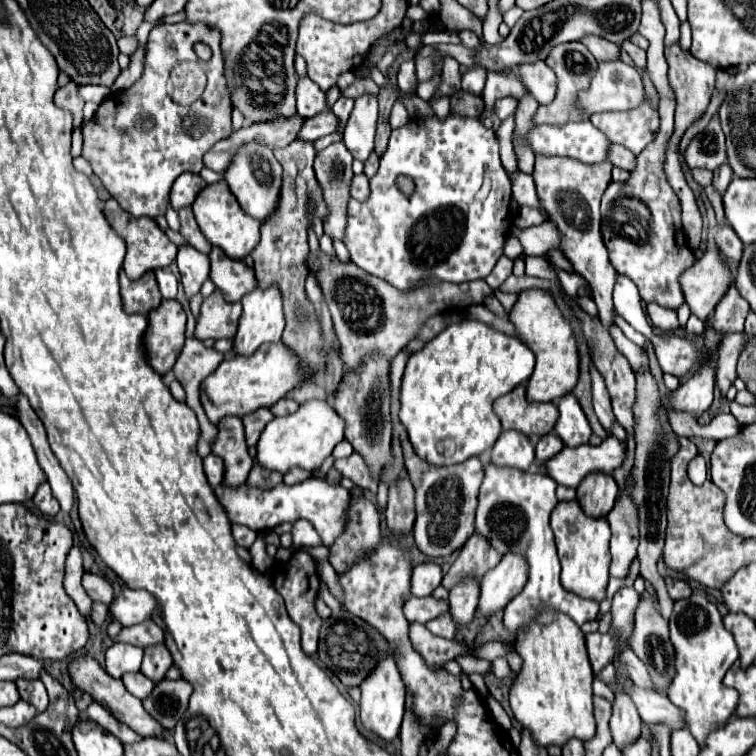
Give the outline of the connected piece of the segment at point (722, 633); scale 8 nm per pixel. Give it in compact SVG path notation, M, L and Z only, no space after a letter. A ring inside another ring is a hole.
M693 593L683 601L675 601L669 619L671 643L675 647L675 677L667 689L673 705L681 707L687 717L687 729L703 747L711 731L727 723L735 715L739 695L723 685L729 667L739 659L733 635L723 627L721 613L707 597Z

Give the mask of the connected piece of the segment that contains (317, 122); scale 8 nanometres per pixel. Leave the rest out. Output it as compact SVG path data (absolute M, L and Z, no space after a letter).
M325 111L325 113L319 113L311 119L307 119L303 123L303 129L299 131L299 139L303 141L317 141L319 137L323 135L329 135L333 131L339 129L339 117L333 115L333 111Z

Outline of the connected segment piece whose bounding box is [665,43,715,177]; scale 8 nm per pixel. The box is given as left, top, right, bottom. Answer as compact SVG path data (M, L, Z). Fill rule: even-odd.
M675 43L675 45L671 45L671 47L665 47L665 59L667 59L667 63L669 63L669 85L671 85L671 89L673 89L675 95L677 95L675 133L673 133L671 141L669 141L665 171L667 171L667 173L677 173L677 177L679 177L679 175L683 175L683 173L681 173L681 163L679 163L679 157L677 157L677 145L679 145L679 139L683 137L685 129L687 129L693 121L697 121L697 119L705 113L705 109L707 109L707 105L709 105L711 93L713 93L713 89L715 89L715 67L709 65L709 63L705 63L705 61L695 59L689 51L681 49L679 43Z

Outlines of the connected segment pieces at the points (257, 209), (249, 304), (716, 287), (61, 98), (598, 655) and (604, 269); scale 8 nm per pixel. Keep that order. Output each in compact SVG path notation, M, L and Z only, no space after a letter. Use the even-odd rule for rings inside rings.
M257 141L243 143L233 155L231 165L223 173L223 179L229 185L231 193L237 197L241 209L251 217L265 221L271 215L271 211L275 211L279 199L279 185L281 185L281 165L273 157L273 151L269 147L259 145Z
M277 285L267 289L255 289L241 299L243 313L235 335L235 353L251 355L263 343L275 343L281 339L283 319L283 297Z
M705 251L705 255L679 277L679 285L691 313L707 321L733 279L731 263L725 261L723 253Z
M69 81L65 87L59 87L55 93L55 105L69 109L73 113L73 125L79 127L83 119L83 99L79 97L79 85L75 81Z
M589 633L589 661L591 661L591 667L593 667L593 673L597 675L607 663L613 661L613 655L615 655L615 639L613 635L605 633ZM599 669L599 671L595 671Z
M535 155L535 169L533 169L533 181L539 197L539 207L547 215L551 223L555 223L559 237L561 237L561 249L563 255L573 265L575 273L581 275L593 289L593 301L599 309L599 319L605 329L613 325L613 287L617 279L617 271L609 263L607 247L603 243L601 235L601 213L599 203L601 195L611 183L611 169L613 165L609 161L587 165L581 161L575 161L571 157L547 157L547 155Z

